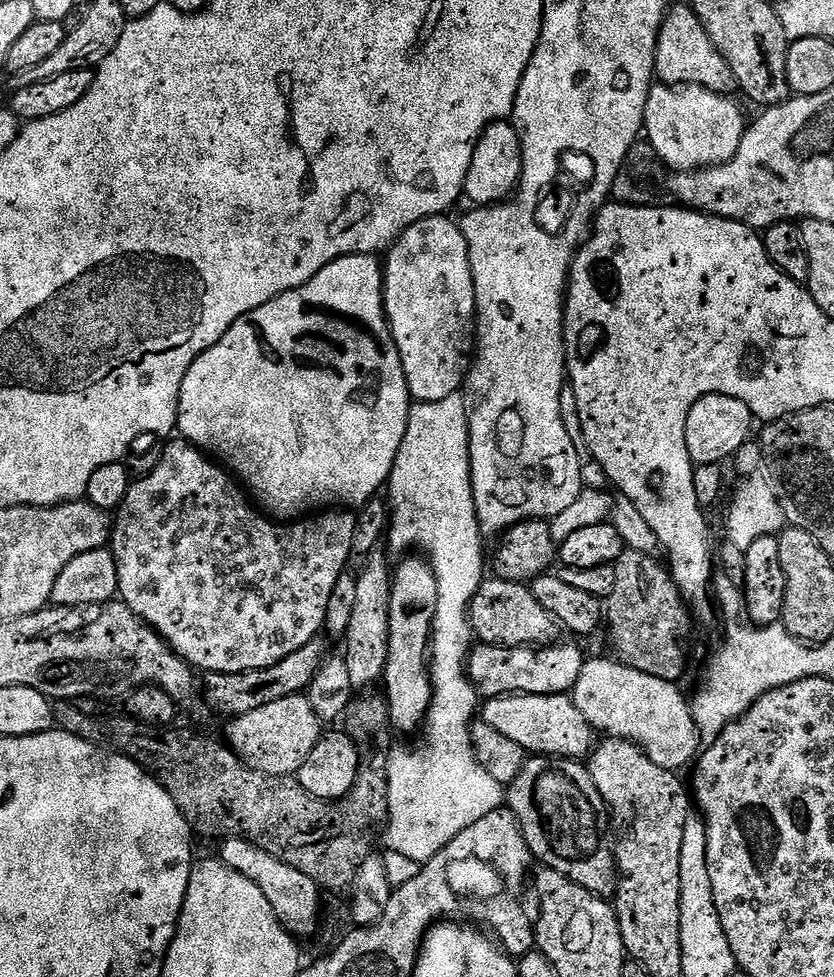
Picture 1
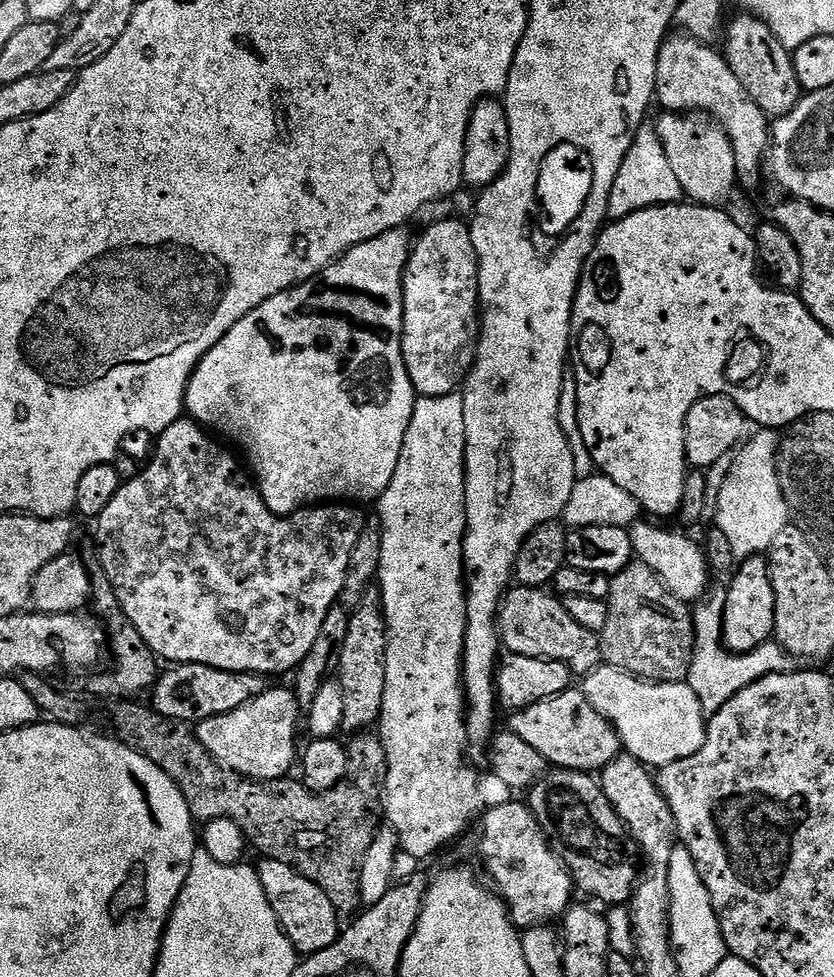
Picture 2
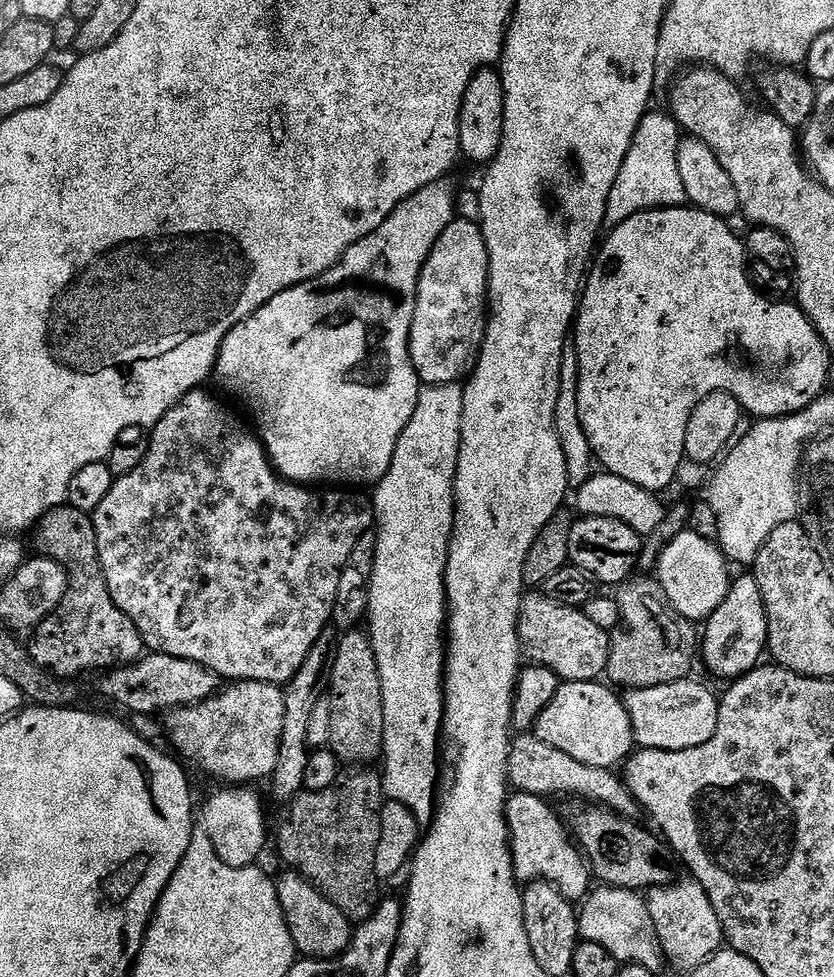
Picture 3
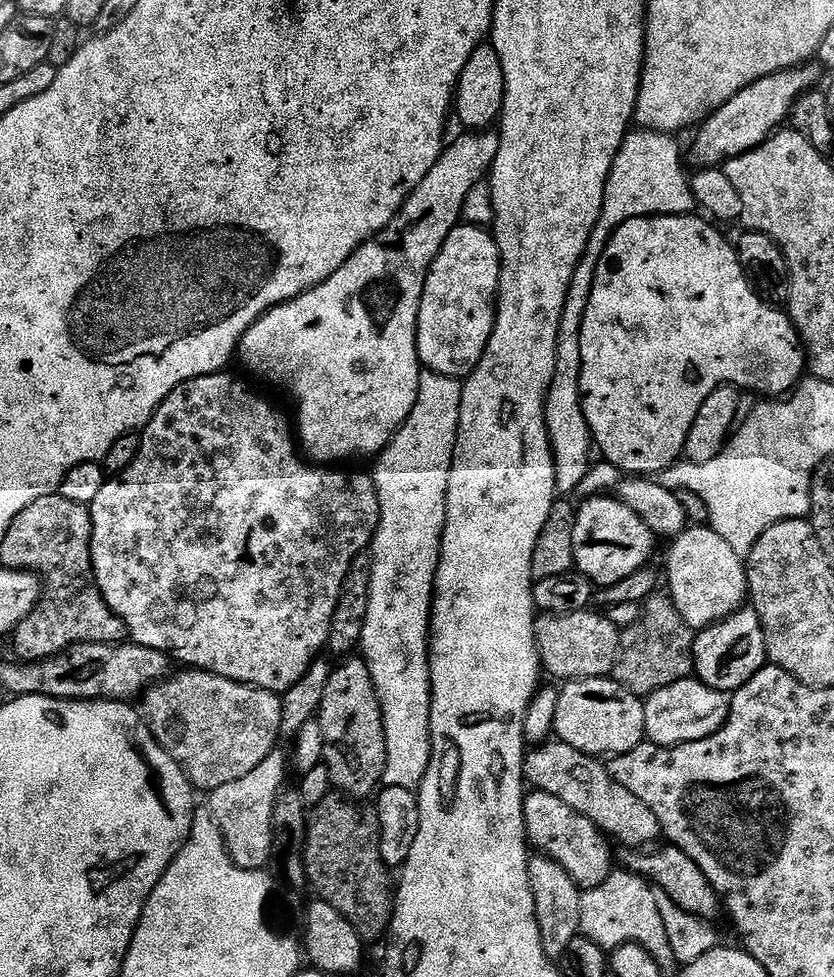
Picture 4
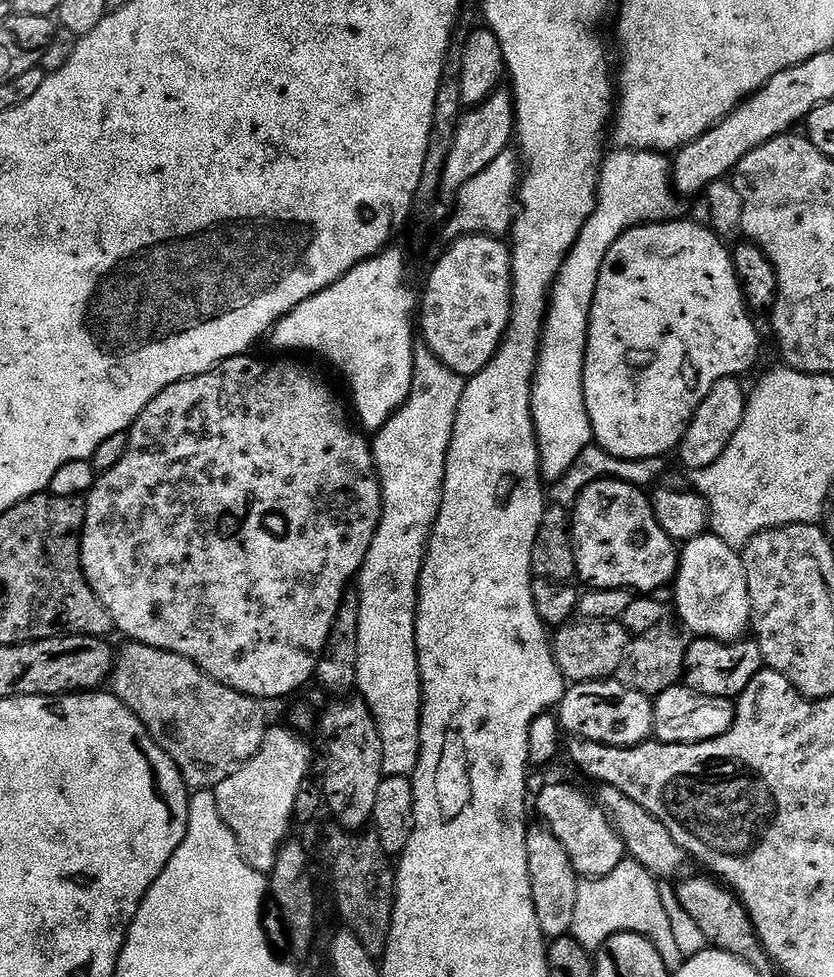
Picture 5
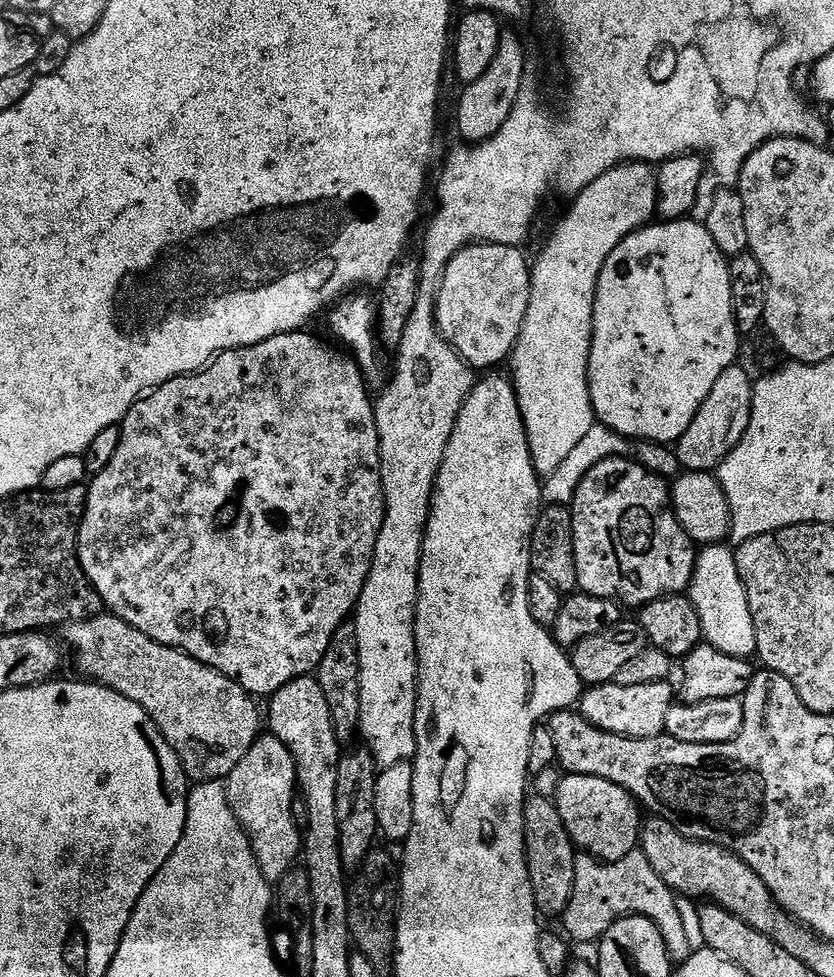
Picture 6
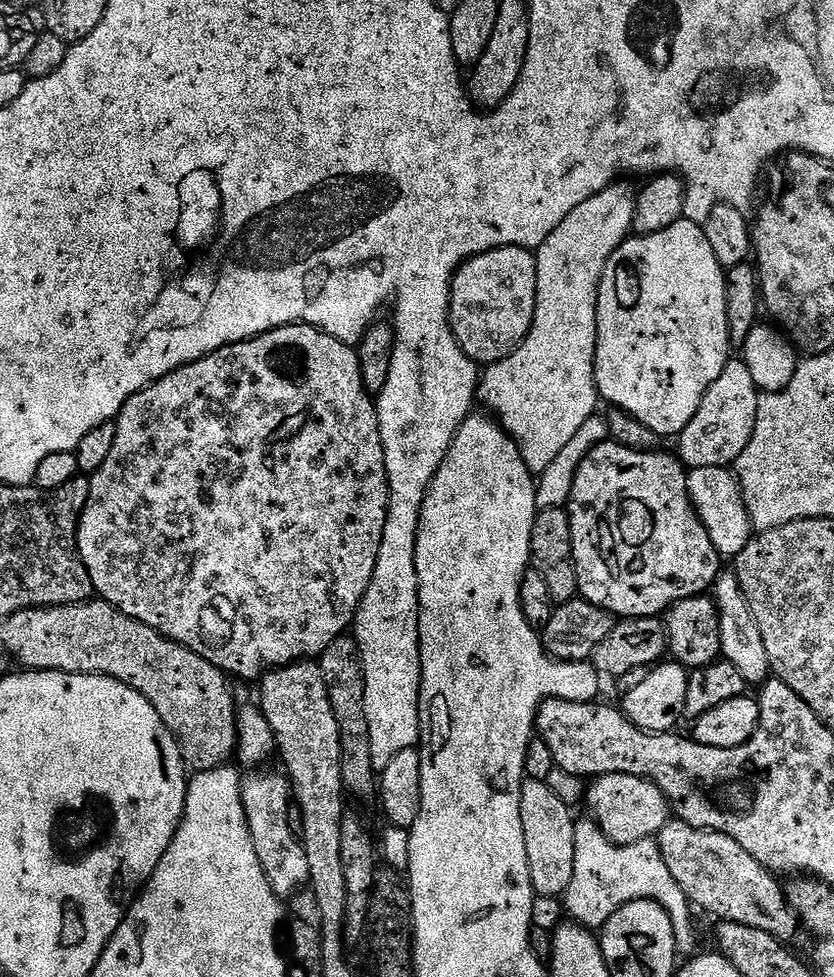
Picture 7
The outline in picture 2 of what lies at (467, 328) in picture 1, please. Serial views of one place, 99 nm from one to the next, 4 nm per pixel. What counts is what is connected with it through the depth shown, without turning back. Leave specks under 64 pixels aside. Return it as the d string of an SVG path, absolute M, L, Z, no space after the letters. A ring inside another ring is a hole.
M440 220L415 237L404 271L402 354L420 396L455 392L472 370L480 341L479 269L472 229L465 221Z

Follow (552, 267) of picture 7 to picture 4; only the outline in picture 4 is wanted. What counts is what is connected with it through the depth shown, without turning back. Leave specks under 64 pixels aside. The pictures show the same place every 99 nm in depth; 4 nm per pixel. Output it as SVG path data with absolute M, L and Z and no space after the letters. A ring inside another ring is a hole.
M648 129L629 131L611 167L607 180L606 198L598 226L590 234L590 242L584 251L578 270L570 282L570 294L566 294L566 306L562 314L558 354L554 366L554 378L548 391L548 401L544 407L544 417L548 427L548 437L552 443L556 491L561 497L571 497L578 490L578 482L586 478L594 463L594 441L592 431L584 417L584 407L580 401L580 375L582 374L582 318L586 306L590 306L590 290L594 290L594 274L598 262L610 242L610 238L626 222L643 216L686 216L697 211L698 205L692 193L691 179L682 166L677 140L669 133Z

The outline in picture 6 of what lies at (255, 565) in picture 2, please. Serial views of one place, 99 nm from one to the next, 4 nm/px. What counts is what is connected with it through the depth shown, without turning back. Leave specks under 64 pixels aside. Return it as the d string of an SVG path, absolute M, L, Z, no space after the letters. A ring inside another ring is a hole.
M308 330L283 332L277 336L266 338L254 346L221 352L208 367L202 368L190 376L174 378L141 396L136 401L136 405L124 415L123 421L119 425L120 441L118 442L118 450L110 461L110 466L106 466L106 470L95 473L91 477L92 484L90 480L87 485L88 501L84 507L84 521L80 524L78 541L80 565L86 574L86 578L90 578L90 582L96 593L99 594L100 601L103 602L105 609L111 615L122 618L122 622L130 622L130 626L134 626L134 630L142 630L142 634L146 634L146 638L154 638L154 642L162 642L171 648L180 648L186 654L193 656L198 662L210 666L221 672L226 678L238 682L238 686L242 686L242 690L250 693L253 698L261 698L260 696L270 698L278 690L282 690L282 686L286 686L286 682L294 682L294 678L302 678L315 673L322 662L322 654L326 654L326 646L330 646L337 630L355 613L356 604L360 600L362 590L366 586L366 578L370 574L370 566L376 557L376 543L384 521L384 487L380 473L380 439L376 425L376 409L373 397L368 397L369 381L360 371L359 364L351 355L345 354L343 351L340 352L327 348L318 337L311 336Z

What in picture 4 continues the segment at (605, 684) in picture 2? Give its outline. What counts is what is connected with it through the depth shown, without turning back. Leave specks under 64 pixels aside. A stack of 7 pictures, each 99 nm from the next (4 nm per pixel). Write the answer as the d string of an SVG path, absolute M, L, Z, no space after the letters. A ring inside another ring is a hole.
M695 678L658 689L644 700L647 739L662 748L675 748L678 744L704 740L724 727L728 720L729 703L729 697L725 693L707 688L701 680Z

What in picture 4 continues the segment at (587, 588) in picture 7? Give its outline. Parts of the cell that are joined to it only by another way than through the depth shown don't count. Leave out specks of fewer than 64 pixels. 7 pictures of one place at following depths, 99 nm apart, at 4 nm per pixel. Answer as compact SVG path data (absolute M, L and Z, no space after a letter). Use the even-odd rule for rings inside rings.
M615 495L591 496L576 508L574 522L574 558L575 567L586 578L590 578L593 585L608 588L614 582L622 582L622 578L630 578L634 570L649 567L652 551L658 544L658 538Z

